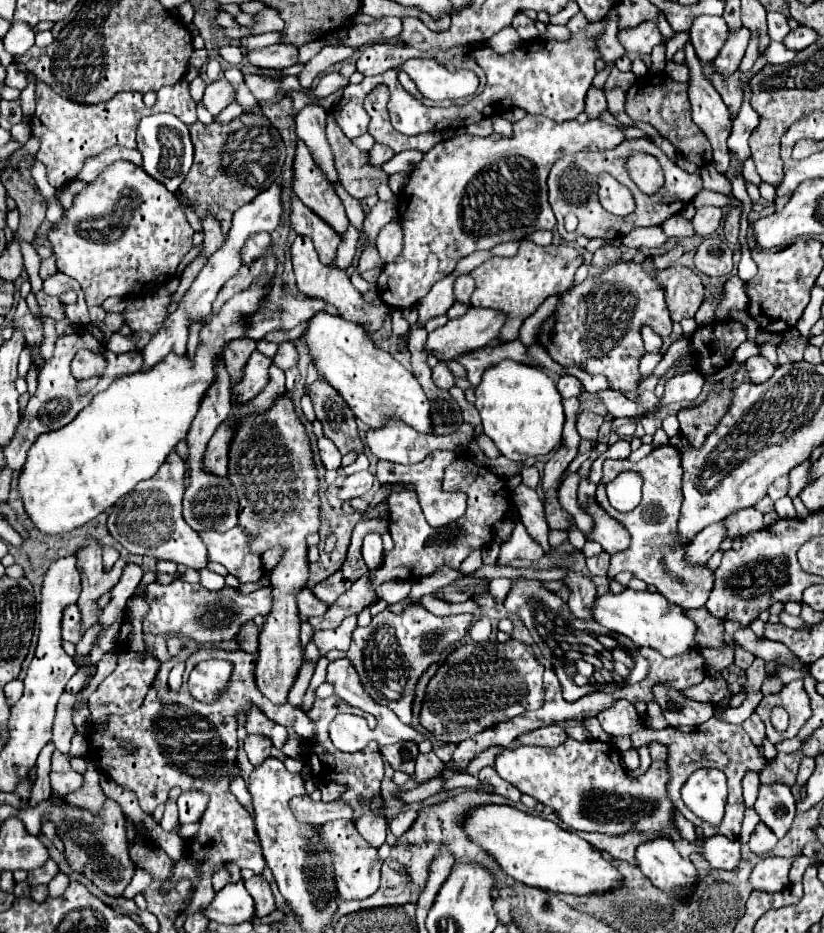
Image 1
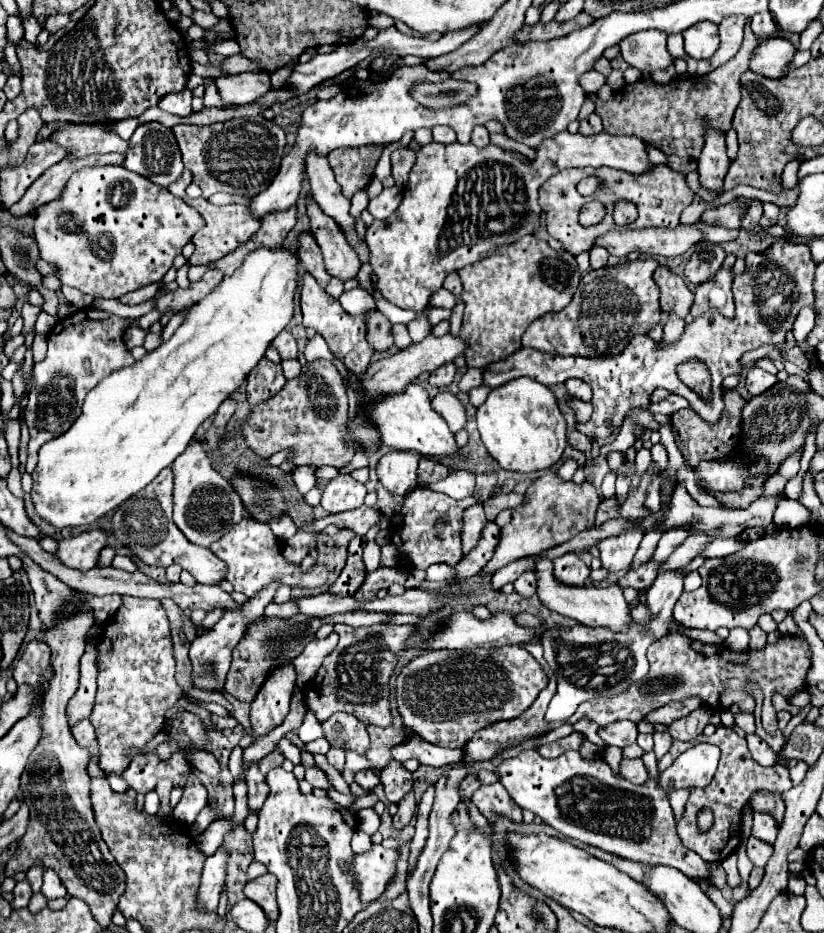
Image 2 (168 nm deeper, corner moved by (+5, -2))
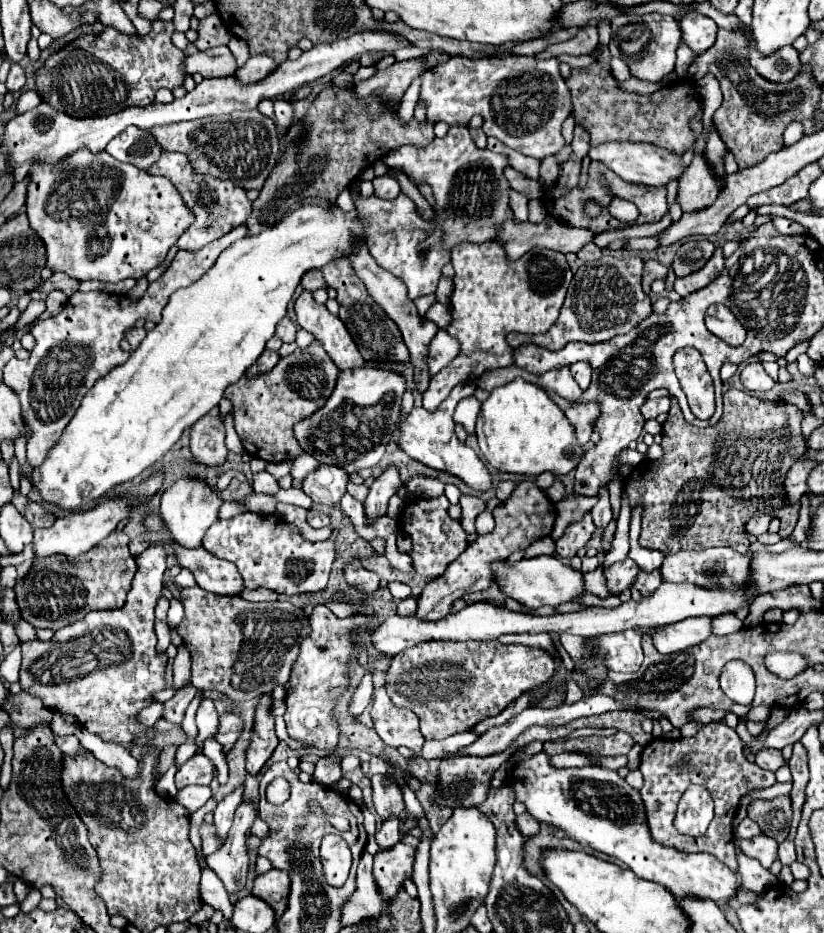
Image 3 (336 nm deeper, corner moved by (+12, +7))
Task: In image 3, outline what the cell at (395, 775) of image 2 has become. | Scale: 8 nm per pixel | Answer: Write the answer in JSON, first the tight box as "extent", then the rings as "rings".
{"extent":[372,775,418,837],"rings":[[[374,775],[372,789],[374,789],[374,807],[382,821],[398,819],[402,837],[406,837],[410,833],[410,829],[418,827],[418,817],[408,813],[404,801],[402,801],[402,791],[398,789],[398,785],[388,781],[384,775]]]}

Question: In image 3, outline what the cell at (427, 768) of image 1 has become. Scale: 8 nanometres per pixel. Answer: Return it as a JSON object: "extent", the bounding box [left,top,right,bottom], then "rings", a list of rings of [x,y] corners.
{"extent":[376,819,400,851],"rings":[[[388,819],[382,823],[380,831],[376,833],[376,843],[380,851],[386,851],[388,847],[394,847],[394,843],[400,841],[400,831],[398,831],[398,819]]]}

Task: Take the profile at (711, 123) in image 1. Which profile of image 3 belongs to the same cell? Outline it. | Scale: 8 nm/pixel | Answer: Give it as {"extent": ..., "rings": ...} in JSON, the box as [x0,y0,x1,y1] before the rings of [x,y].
{"extent":[676,155,718,213],"rings":[[[694,155],[688,171],[678,181],[676,201],[684,213],[694,213],[710,207],[718,195],[718,181],[714,179],[704,155]]]}

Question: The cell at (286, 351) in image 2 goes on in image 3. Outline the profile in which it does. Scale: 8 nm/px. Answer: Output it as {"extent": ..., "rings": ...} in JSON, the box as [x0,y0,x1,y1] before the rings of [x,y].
{"extent":[276,317,296,343],"rings":[[[284,317],[284,319],[278,323],[278,327],[276,327],[276,335],[278,335],[284,343],[290,343],[290,341],[296,339],[296,325],[294,325],[288,317]]]}

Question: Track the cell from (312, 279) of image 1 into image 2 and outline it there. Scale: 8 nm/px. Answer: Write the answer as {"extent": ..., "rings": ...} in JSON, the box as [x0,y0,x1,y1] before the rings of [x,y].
{"extent":[301,272,373,374],"rings":[[[303,272],[301,278],[301,310],[303,310],[303,326],[315,328],[327,340],[335,358],[339,358],[349,370],[357,374],[367,370],[373,356],[373,348],[369,348],[367,344],[365,316],[347,314],[339,304],[339,300],[329,296],[325,290],[321,290],[319,284],[313,280],[313,276],[309,276],[309,272]]]}

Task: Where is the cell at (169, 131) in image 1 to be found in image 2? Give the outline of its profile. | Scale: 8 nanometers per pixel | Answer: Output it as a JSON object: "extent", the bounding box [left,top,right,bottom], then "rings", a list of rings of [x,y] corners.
{"extent":[123,122,183,188],"rings":[[[161,122],[139,124],[137,130],[133,132],[131,140],[129,140],[129,150],[125,154],[125,164],[123,166],[131,172],[137,172],[137,174],[153,180],[157,186],[169,188],[169,184],[179,180],[181,174],[183,174],[181,152],[179,152],[179,144],[173,136],[173,130],[163,126]]]}

